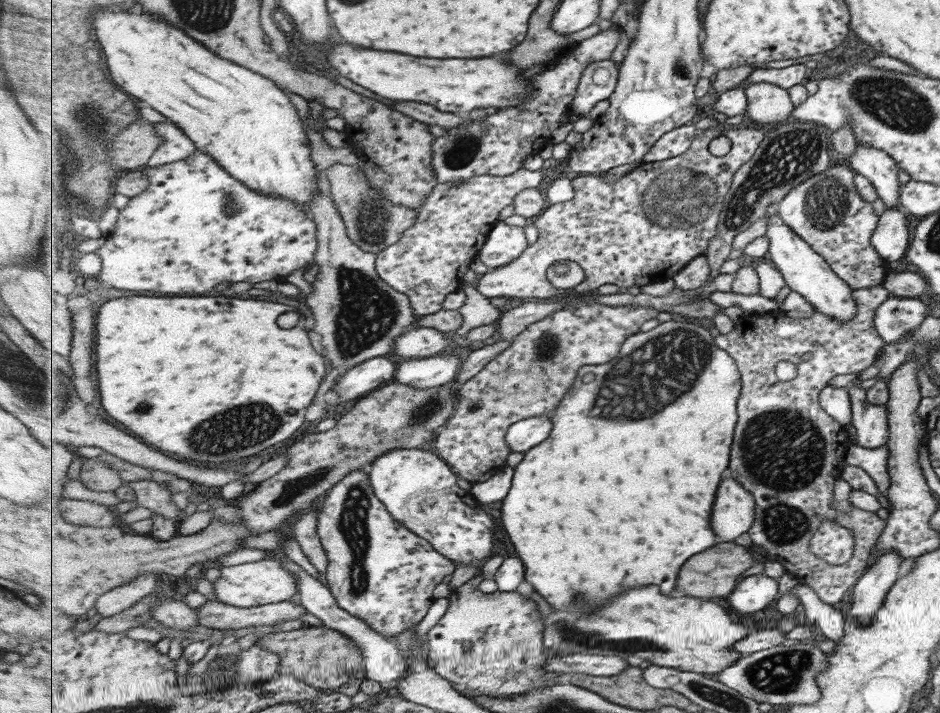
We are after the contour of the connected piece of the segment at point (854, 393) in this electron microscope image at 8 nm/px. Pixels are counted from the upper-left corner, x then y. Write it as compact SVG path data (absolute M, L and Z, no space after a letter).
M852 382L846 386L849 396L850 424L855 428L855 442L863 448L879 448L888 440L887 408L871 406L865 400L866 390L855 387Z

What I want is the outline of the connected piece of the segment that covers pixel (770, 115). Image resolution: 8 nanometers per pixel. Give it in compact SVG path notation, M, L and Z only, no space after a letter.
M758 82L746 88L748 116L758 122L782 123L791 120L796 104L786 88L770 82Z

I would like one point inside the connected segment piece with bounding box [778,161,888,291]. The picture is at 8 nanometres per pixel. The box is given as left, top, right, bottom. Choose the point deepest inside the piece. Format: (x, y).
(826, 210)

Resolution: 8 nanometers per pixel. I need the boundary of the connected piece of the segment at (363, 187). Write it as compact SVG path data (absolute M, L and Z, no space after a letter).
M335 163L327 169L326 176L333 202L336 202L344 218L348 235L363 250L378 255L388 246L399 242L418 221L419 213L414 208L392 203L381 191L374 189L368 174L359 164Z

